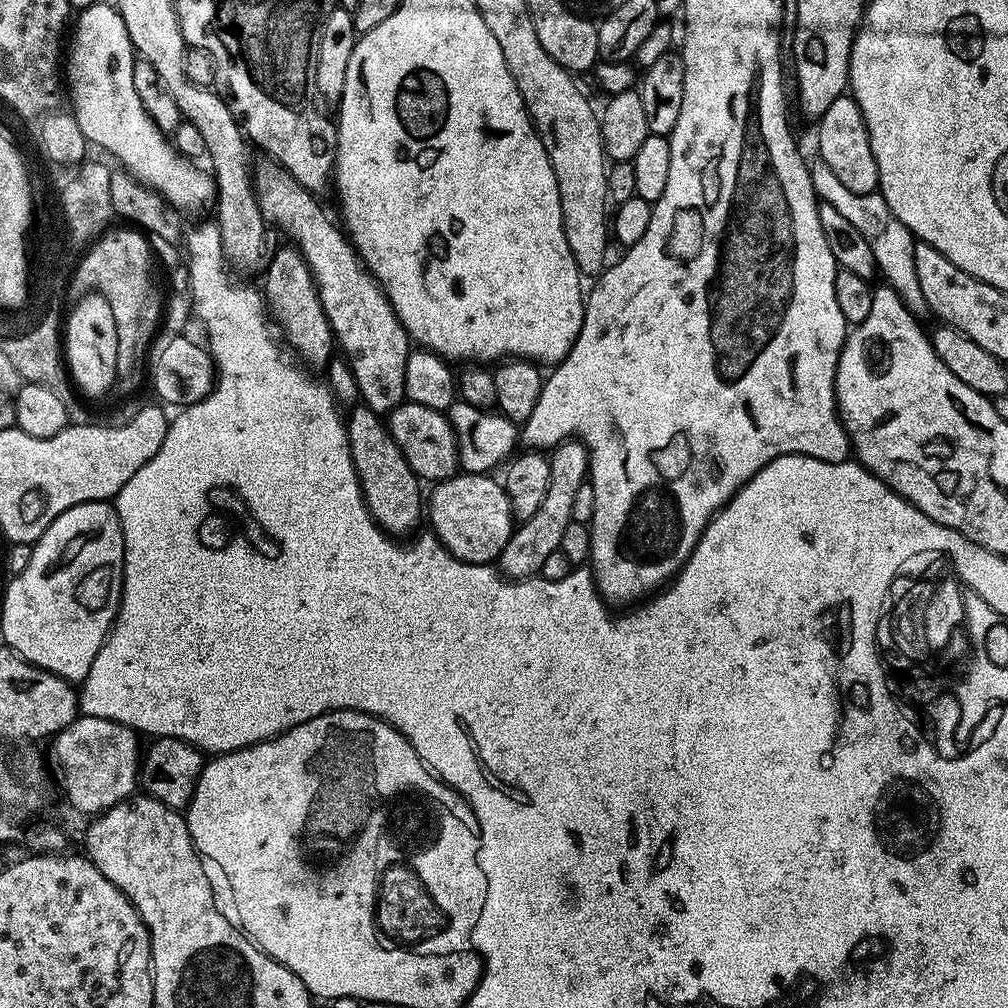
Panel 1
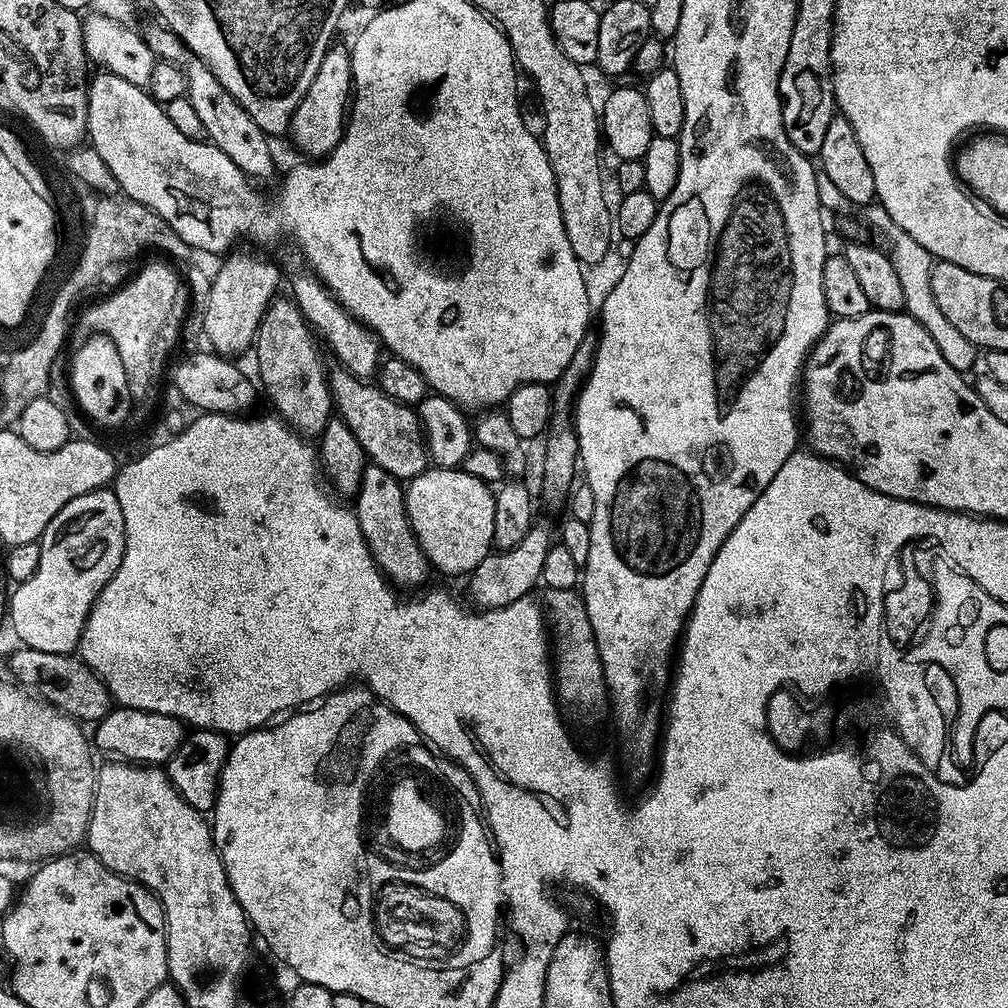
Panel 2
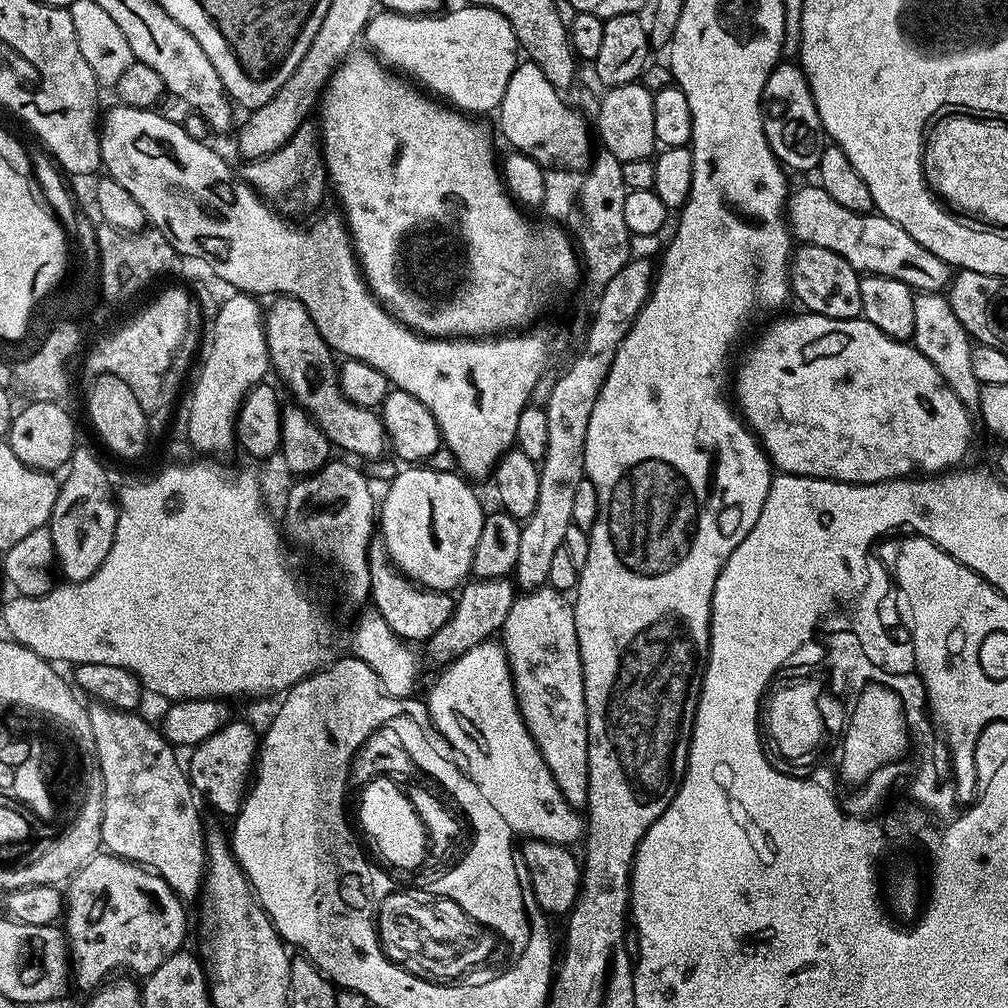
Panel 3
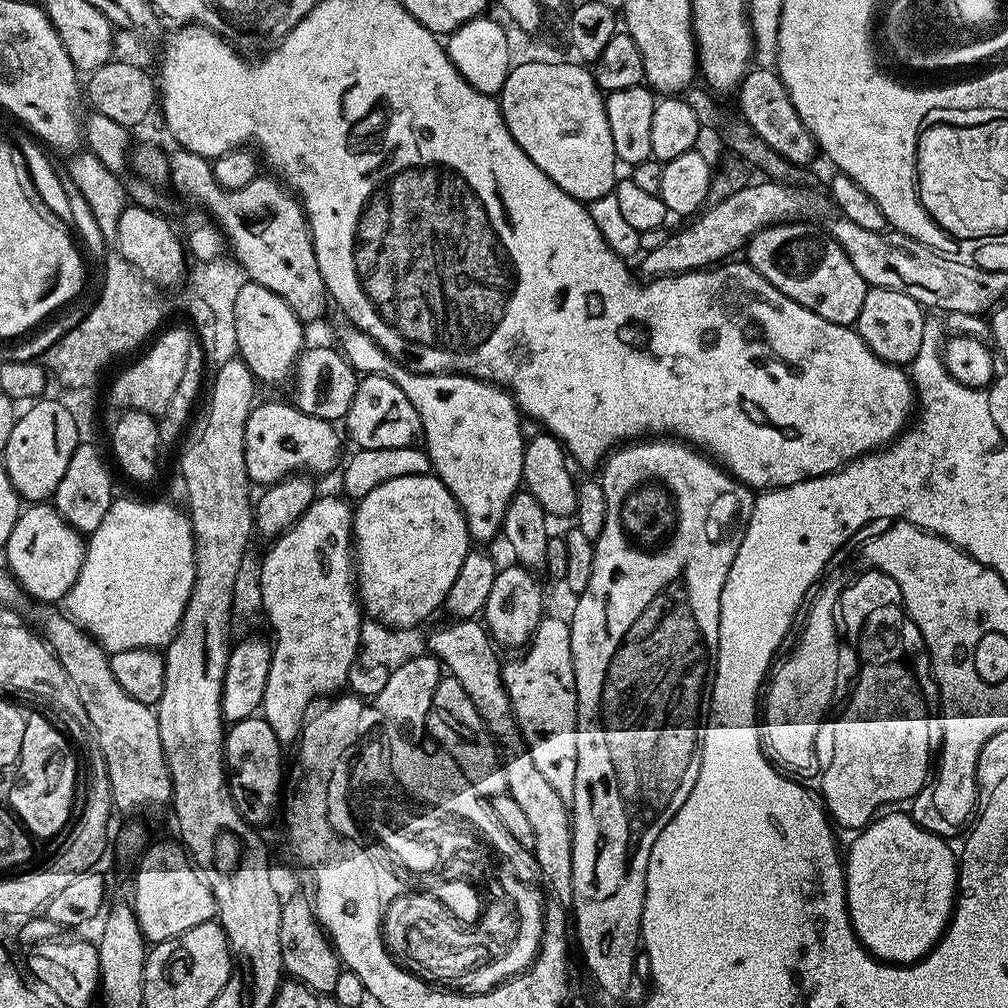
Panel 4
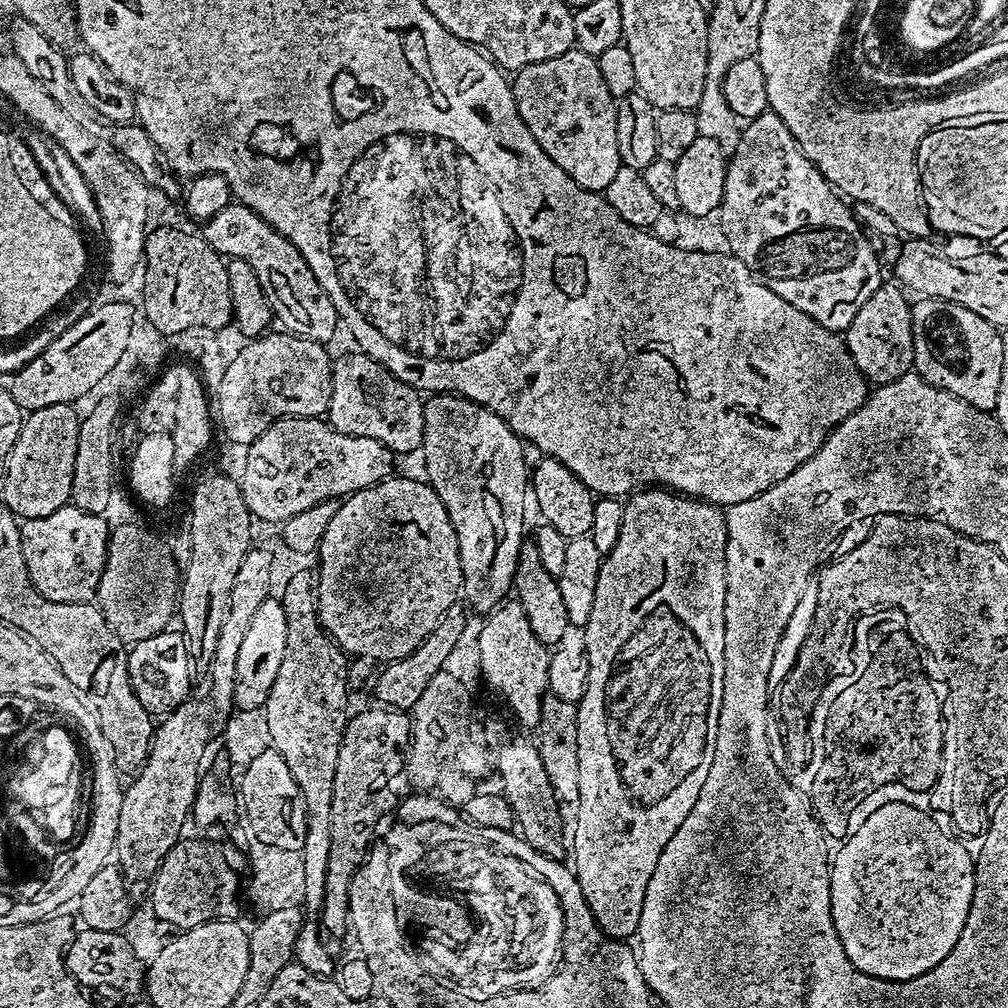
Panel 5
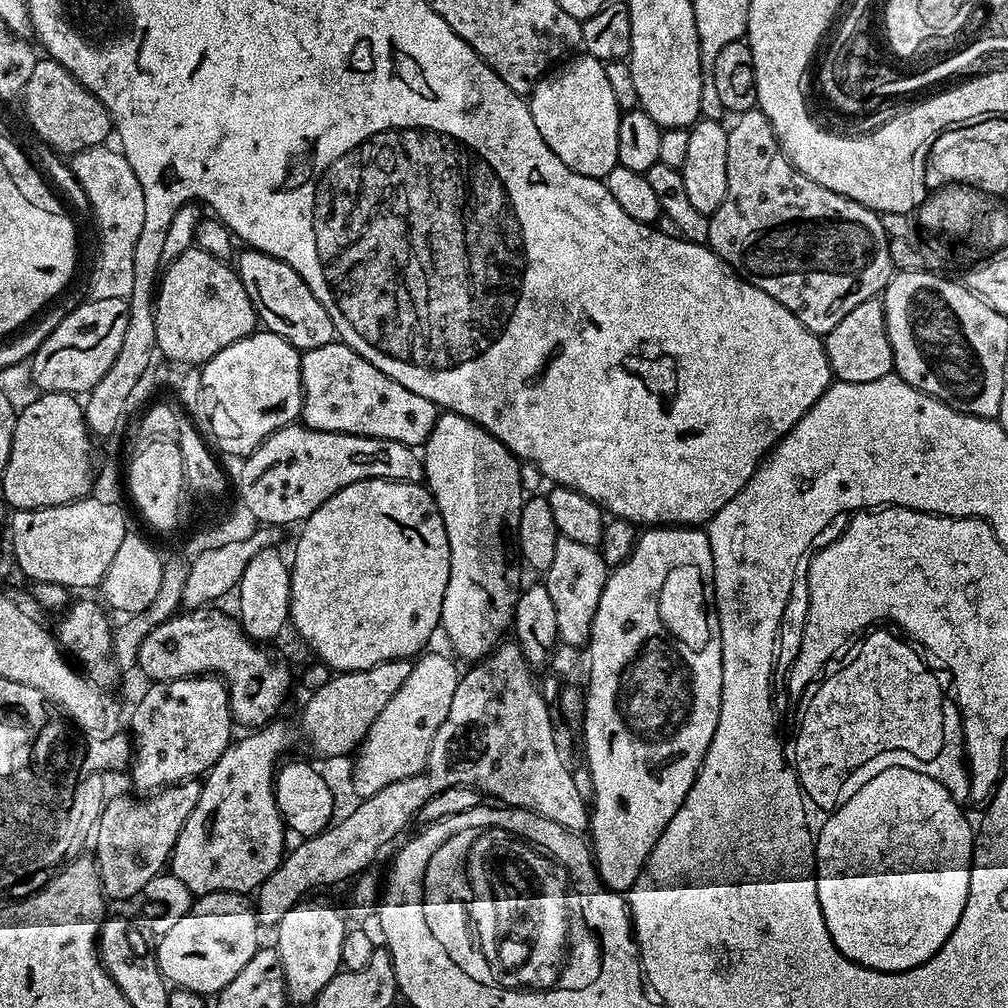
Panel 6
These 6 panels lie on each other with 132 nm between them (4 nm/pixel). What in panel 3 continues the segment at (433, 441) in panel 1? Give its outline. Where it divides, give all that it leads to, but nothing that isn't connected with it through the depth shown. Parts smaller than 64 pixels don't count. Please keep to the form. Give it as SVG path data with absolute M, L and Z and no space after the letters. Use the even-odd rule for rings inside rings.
M280 296L277 297L272 303L274 303L269 309L267 307L265 313L265 332L267 334L267 348L268 348L268 357L271 365L273 366L274 372L282 378L283 382L286 384L287 388L290 390L291 394L294 396L293 401L300 406L305 412L307 412L310 417L312 417L322 430L327 439L331 443L333 447L344 448L346 451L356 455L361 456L364 460L376 460L379 458L380 455L383 454L384 448L385 452L386 449L389 447L390 441L388 438L388 431L384 429L384 421L380 419L379 415L371 408L363 408L362 406L358 406L357 404L352 404L350 401L345 398L343 392L340 389L340 379L339 379L339 369L337 361L334 362L336 359L335 353L329 347L329 345L325 342L322 338L320 333L318 332L318 328L314 326L313 319L310 318L309 312L306 310L304 306L300 302L296 300L295 297L285 297Z

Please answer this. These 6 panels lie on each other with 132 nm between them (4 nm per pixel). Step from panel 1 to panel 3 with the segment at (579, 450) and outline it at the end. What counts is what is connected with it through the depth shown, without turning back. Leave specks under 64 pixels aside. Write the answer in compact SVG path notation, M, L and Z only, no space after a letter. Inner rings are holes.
M469 579L455 597L456 605L450 614L450 622L446 622L446 626L442 626L442 630L435 632L423 645L429 662L439 666L450 665L466 654L466 650L474 650L474 646L491 641L495 637L492 635L495 632L497 635L503 629L506 614L510 614L510 606L516 601L517 595L518 589L511 579Z

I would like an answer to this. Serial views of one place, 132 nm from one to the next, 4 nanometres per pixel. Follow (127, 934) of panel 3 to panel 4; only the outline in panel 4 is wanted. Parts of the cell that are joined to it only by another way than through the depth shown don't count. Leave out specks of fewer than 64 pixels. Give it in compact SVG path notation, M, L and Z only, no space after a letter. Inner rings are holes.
M179 843L156 844L147 849L139 857L140 865L136 868L136 877L132 880L132 896L130 903L136 912L138 926L149 945L155 946L182 934L186 930L194 930L194 926L216 920L216 903L210 886L204 880L203 875L192 863L187 851Z

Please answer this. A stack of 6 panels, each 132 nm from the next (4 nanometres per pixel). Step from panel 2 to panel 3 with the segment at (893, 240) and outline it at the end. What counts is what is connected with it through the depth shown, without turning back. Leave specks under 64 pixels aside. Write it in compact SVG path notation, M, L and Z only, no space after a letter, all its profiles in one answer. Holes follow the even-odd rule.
M921 292L914 295L914 334L911 343L915 344L919 352L926 354L930 362L934 362L938 374L942 374L942 378L969 410L979 409L982 385L978 378L974 378L970 363L974 341L962 326L962 322L958 322L958 314L954 314L947 295L939 292Z

